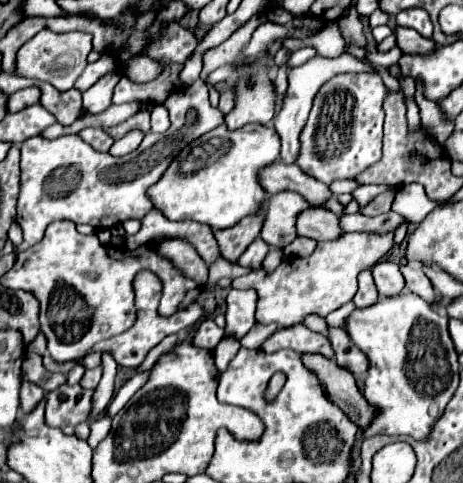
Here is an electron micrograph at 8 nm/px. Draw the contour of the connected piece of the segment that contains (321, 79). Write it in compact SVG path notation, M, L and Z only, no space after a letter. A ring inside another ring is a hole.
M343 53L337 58L326 57L314 57L310 61L306 61L304 65L300 67L294 67L290 73L288 73L288 91L286 91L286 97L284 97L284 103L278 111L278 115L274 117L274 127L280 135L280 141L282 141L282 151L280 151L280 159L282 163L286 165L292 165L300 153L300 133L306 125L306 119L308 119L308 113L310 113L313 99L318 93L318 89L332 77L332 75L338 75L339 73L361 73L369 72L374 73L374 70L368 65L362 63L354 56Z

